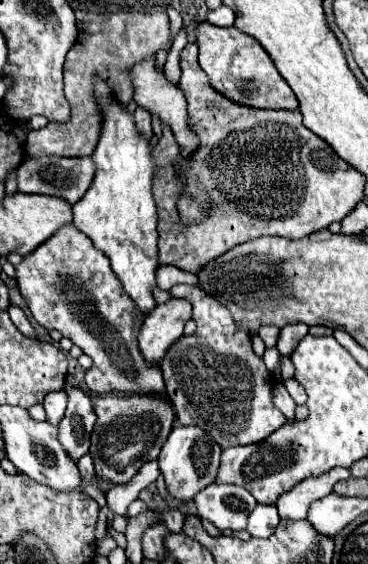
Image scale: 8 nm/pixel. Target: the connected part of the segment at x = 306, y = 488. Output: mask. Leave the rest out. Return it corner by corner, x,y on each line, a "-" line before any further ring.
336,467
322,477
310,477
298,483
294,489
284,493
282,499
276,501
278,513
282,519
306,519
308,507
320,497
332,493
332,487
340,479
348,479
350,471
344,467

